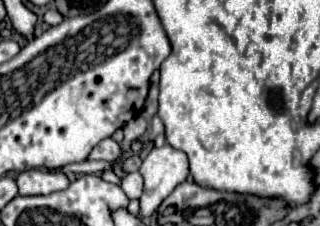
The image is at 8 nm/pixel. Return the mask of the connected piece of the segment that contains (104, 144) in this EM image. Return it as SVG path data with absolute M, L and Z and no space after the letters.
M106 138L90 152L88 160L116 160L120 156L122 156L120 144L116 144L112 138Z

